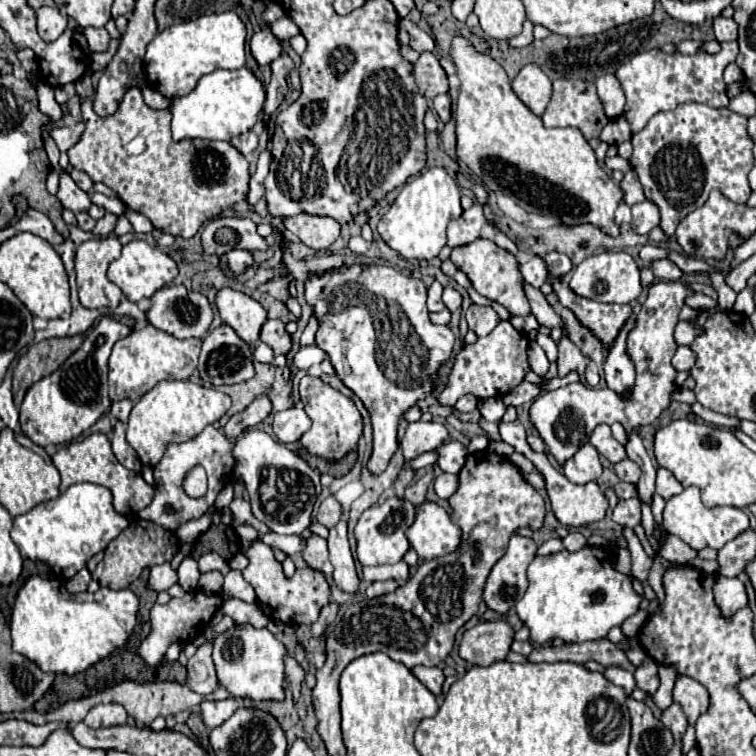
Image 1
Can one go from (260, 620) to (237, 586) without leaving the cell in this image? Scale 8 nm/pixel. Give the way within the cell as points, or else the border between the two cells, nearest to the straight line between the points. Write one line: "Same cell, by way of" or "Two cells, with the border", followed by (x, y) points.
Two cells, with the border (228, 598), (241, 599), (246, 603), (257, 602)

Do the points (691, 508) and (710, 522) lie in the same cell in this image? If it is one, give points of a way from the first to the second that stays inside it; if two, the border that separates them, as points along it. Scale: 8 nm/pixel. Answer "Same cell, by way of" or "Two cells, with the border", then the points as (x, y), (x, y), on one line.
Same cell, by way of (698, 518)

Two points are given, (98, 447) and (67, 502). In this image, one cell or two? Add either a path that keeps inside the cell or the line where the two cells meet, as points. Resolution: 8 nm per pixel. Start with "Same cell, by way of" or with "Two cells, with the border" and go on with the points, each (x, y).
Two cells, with the border (61, 492), (66, 491), (68, 487), (76, 483), (88, 482), (103, 485), (112, 491), (114, 509), (118, 513), (131, 518)

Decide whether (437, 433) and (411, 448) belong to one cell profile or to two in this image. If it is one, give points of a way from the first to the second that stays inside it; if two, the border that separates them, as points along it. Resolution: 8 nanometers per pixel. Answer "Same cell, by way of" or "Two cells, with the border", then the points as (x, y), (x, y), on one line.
Same cell, by way of (421, 436)

